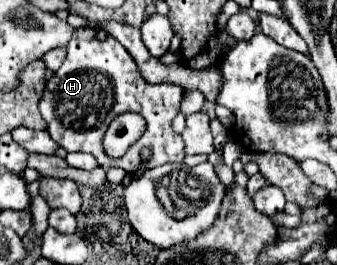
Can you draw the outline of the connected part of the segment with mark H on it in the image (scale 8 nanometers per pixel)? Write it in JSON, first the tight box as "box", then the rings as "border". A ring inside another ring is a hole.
{"box":[38,27,184,173],"border":[[[80,27],[72,41],[68,43],[68,55],[62,63],[62,67],[46,81],[46,89],[40,97],[38,109],[42,119],[48,125],[48,133],[52,135],[54,141],[58,141],[60,147],[64,147],[66,151],[84,151],[84,153],[92,153],[94,157],[100,159],[100,167],[110,169],[110,167],[122,167],[128,173],[132,173],[140,161],[142,161],[142,149],[152,149],[148,167],[158,167],[164,165],[168,161],[174,163],[182,163],[184,159],[184,147],[182,147],[182,137],[178,133],[172,131],[170,123],[176,117],[176,113],[180,111],[180,101],[182,101],[184,89],[178,85],[148,85],[142,75],[138,75],[138,67],[134,63],[134,59],[130,57],[130,53],[118,43],[114,41],[104,29],[92,29],[92,27]],[[122,113],[140,113],[146,121],[146,131],[144,135],[126,151],[126,155],[112,159],[106,155],[102,145],[103,137],[106,135],[108,125],[112,123],[112,119],[116,119]]]}

